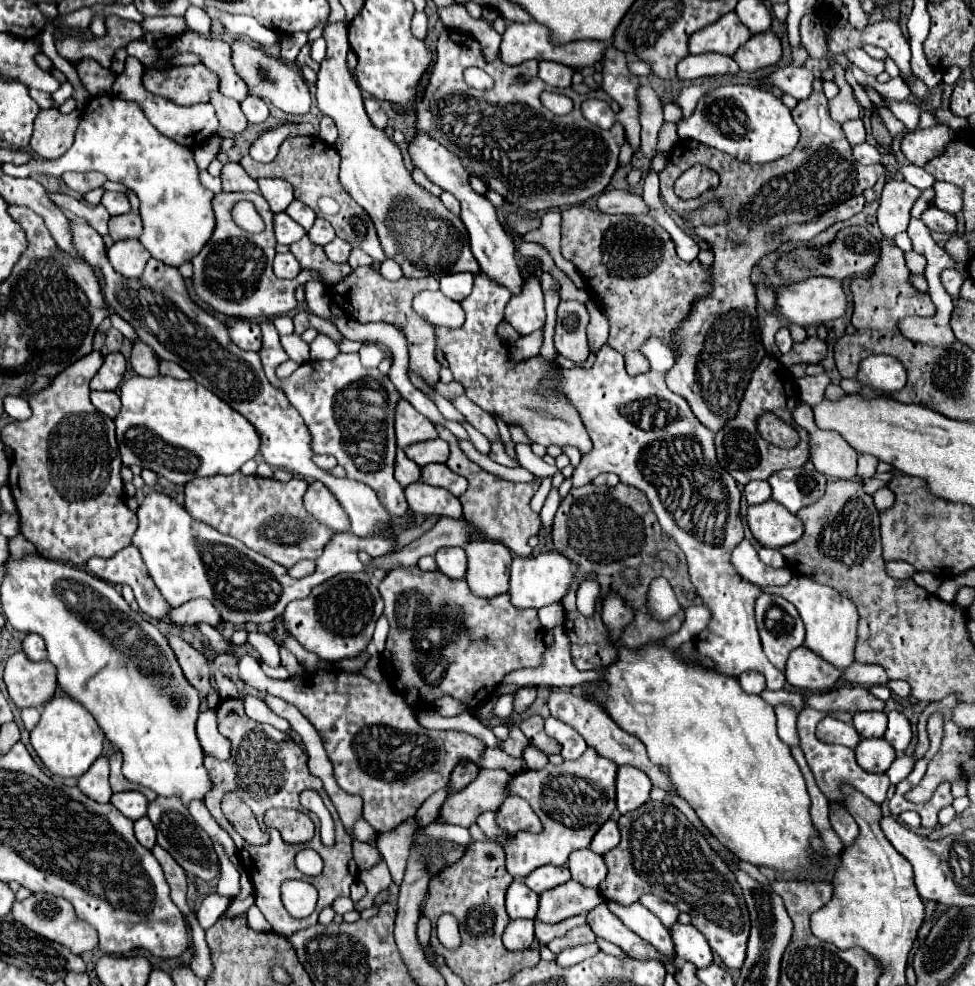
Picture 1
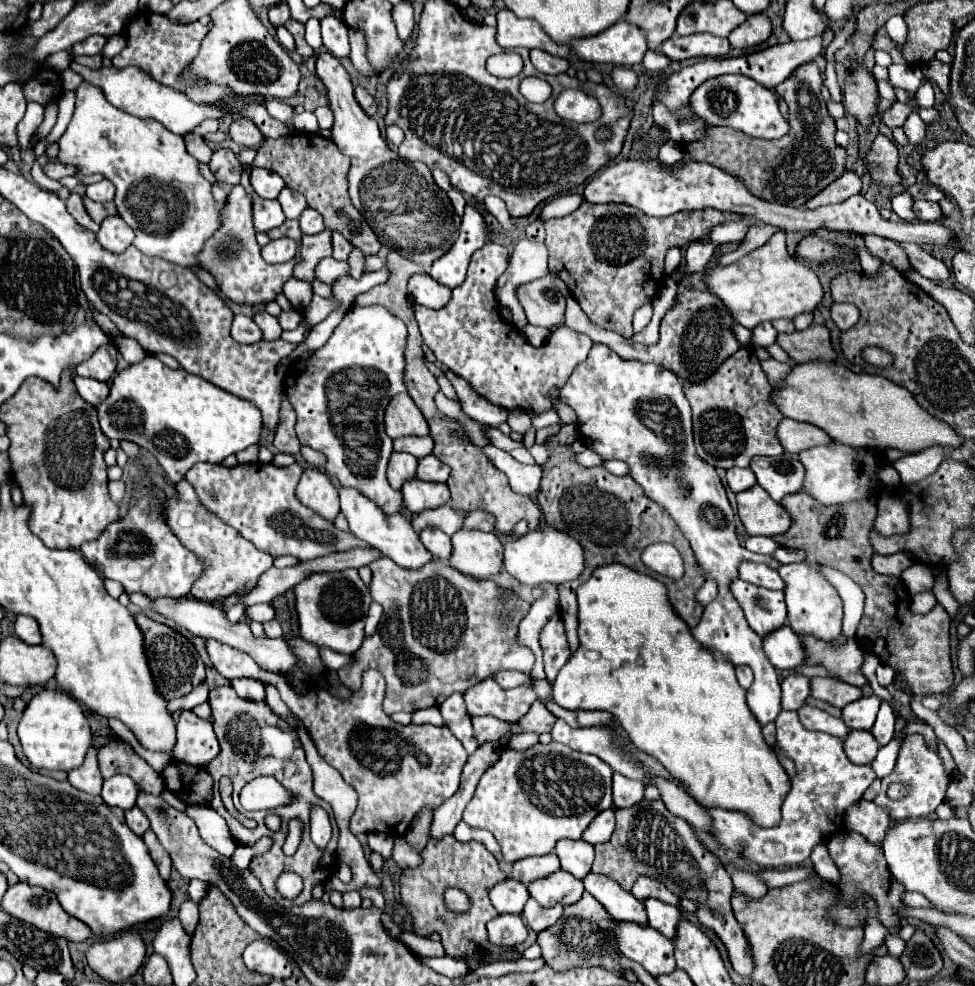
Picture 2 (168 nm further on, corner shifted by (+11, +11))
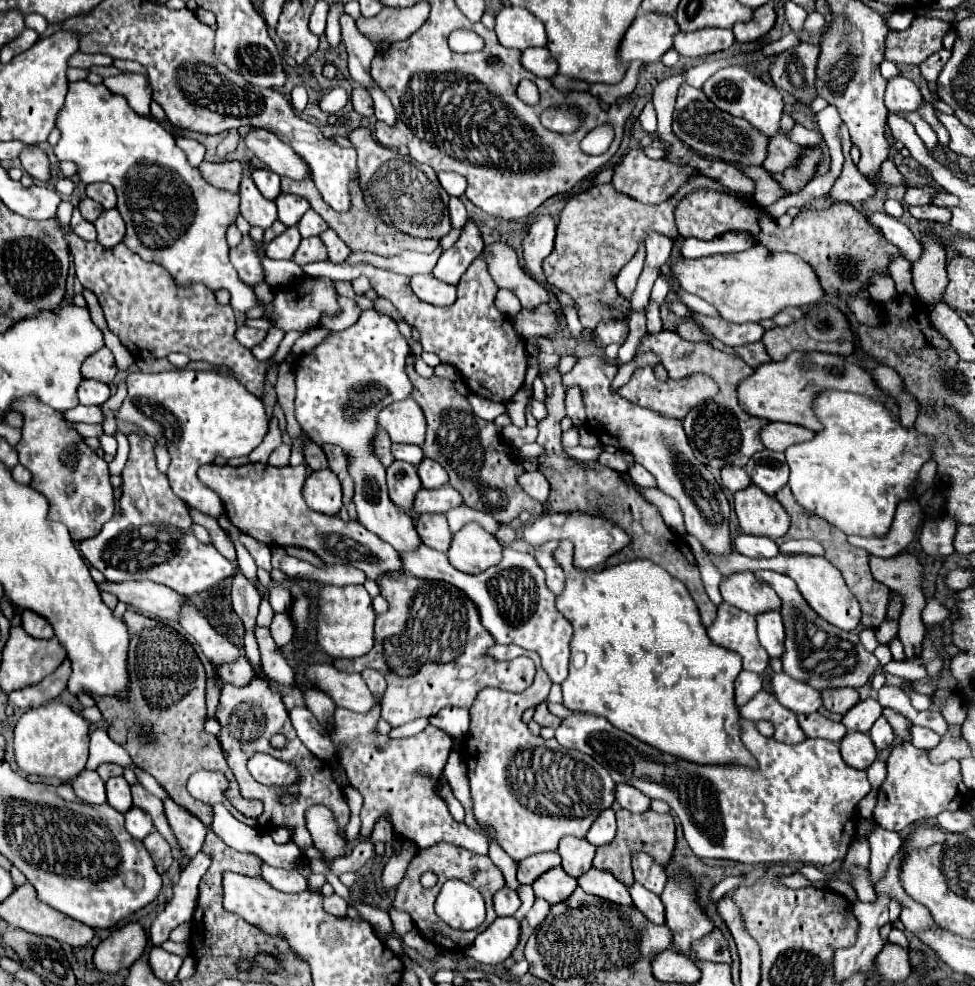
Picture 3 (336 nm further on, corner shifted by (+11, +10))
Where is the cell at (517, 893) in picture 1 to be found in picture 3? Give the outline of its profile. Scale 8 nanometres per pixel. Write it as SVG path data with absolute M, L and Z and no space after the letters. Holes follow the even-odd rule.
M502 887L494 895L494 909L496 909L496 915L500 915L500 917L514 915L520 909L520 899L518 899L516 891L512 891L508 887Z

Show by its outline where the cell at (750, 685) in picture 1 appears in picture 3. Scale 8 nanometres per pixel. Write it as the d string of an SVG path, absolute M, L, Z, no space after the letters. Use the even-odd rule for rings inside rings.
M742 669L738 679L736 679L736 703L738 703L738 707L748 703L760 689L762 689L760 675Z

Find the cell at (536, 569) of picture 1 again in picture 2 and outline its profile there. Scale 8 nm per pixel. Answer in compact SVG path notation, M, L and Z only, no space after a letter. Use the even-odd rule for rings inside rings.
M544 526L540 530L526 532L524 536L506 542L504 544L504 566L506 566L506 572L522 584L530 584L530 586L538 586L542 582L564 584L582 574L584 548L576 538L564 534L556 528Z

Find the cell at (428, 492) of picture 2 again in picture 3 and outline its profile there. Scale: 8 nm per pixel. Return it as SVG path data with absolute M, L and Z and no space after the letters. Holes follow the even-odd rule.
M444 485L444 489L420 489L414 497L414 505L412 511L416 515L422 513L446 513L452 507L462 505L462 497L456 489L452 489L450 485Z

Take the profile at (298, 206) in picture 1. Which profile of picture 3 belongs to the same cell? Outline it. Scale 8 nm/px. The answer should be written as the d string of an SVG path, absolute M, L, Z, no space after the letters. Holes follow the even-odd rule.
M280 193L276 199L276 205L278 205L278 219L292 227L300 221L300 217L310 209L308 201L304 197L298 197L298 195L288 195L288 193Z

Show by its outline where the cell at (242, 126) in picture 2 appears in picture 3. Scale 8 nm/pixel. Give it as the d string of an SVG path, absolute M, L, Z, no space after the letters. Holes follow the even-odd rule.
M252 129L244 135L244 143L260 161L270 167L270 171L292 177L296 181L308 175L308 167L304 165L304 161L274 133L266 129Z

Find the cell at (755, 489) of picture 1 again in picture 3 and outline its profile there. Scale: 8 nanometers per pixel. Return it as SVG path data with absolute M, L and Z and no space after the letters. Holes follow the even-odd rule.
M726 465L722 469L722 485L726 489L730 489L732 493L740 491L740 489L746 489L748 485L752 485L748 473L742 469L742 467L734 467L734 465Z

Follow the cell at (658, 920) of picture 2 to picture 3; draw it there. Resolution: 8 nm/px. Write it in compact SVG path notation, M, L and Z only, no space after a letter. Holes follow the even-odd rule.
M634 883L630 889L632 901L634 905L644 913L644 917L648 917L648 921L652 921L654 925L664 925L664 903L660 901L658 895L650 893L648 889L644 889L640 883Z

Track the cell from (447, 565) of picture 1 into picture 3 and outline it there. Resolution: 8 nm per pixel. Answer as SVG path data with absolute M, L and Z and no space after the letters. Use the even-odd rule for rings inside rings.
M430 513L420 515L416 521L416 531L418 531L422 543L428 545L430 549L436 549L442 553L446 553L450 549L452 535L450 535L444 515L430 515Z

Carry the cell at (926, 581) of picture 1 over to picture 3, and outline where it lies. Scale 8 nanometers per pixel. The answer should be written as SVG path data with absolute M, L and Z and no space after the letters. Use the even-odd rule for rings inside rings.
M926 597L926 607L922 611L924 623L942 623L946 617L950 617L950 609L936 597Z

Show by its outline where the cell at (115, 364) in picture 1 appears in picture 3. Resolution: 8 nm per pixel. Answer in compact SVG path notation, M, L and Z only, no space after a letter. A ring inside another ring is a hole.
M106 347L96 351L94 355L90 355L82 363L82 377L84 379L96 379L96 381L102 381L102 383L112 383L116 373L118 373L118 367L116 367L114 355Z

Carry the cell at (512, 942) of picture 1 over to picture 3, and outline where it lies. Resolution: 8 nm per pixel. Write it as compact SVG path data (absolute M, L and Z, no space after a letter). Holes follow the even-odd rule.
M496 917L494 923L482 931L468 949L464 949L464 955L480 963L498 965L512 955L518 941L520 923L514 917Z

